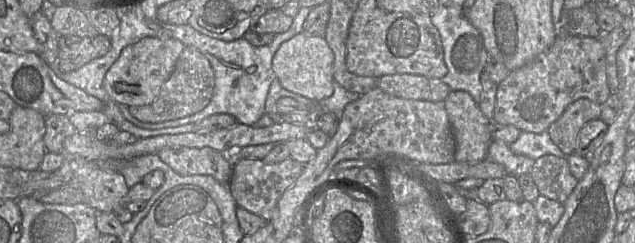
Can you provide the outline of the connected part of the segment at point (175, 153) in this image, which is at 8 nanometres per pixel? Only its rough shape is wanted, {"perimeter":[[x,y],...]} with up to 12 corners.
{"perimeter":[[211,147],[163,148],[180,175],[230,183],[234,161]]}

